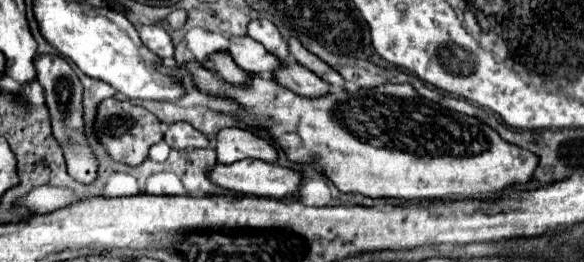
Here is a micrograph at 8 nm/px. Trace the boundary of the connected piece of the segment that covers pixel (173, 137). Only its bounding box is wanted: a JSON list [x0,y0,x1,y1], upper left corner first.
[165,122,209,150]

